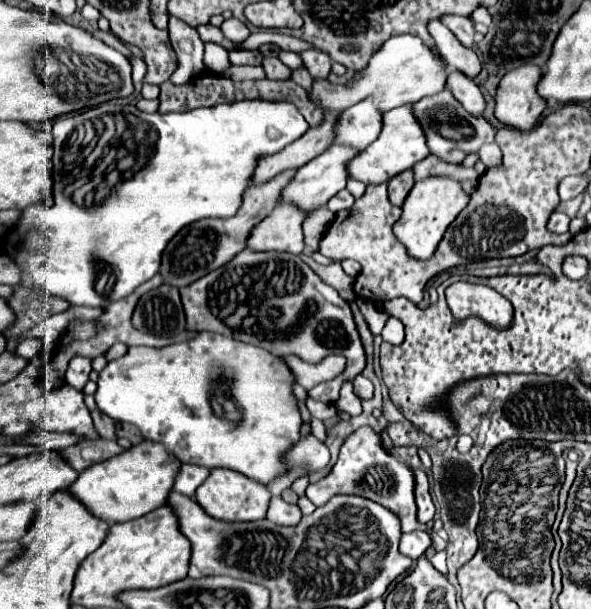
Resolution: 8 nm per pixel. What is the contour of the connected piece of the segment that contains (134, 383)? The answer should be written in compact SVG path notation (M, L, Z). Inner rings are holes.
M200 332L196 338L188 342L178 342L164 348L134 346L128 350L126 356L108 362L108 366L100 372L94 400L104 414L114 418L116 422L128 422L138 426L144 438L162 442L184 464L196 464L206 468L230 468L254 482L268 486L274 478L288 474L288 462L282 458L300 438L298 430L302 418L296 406L296 398L292 394L292 382L294 378L290 370L284 366L280 358L272 356L270 352L226 338L222 334Z

